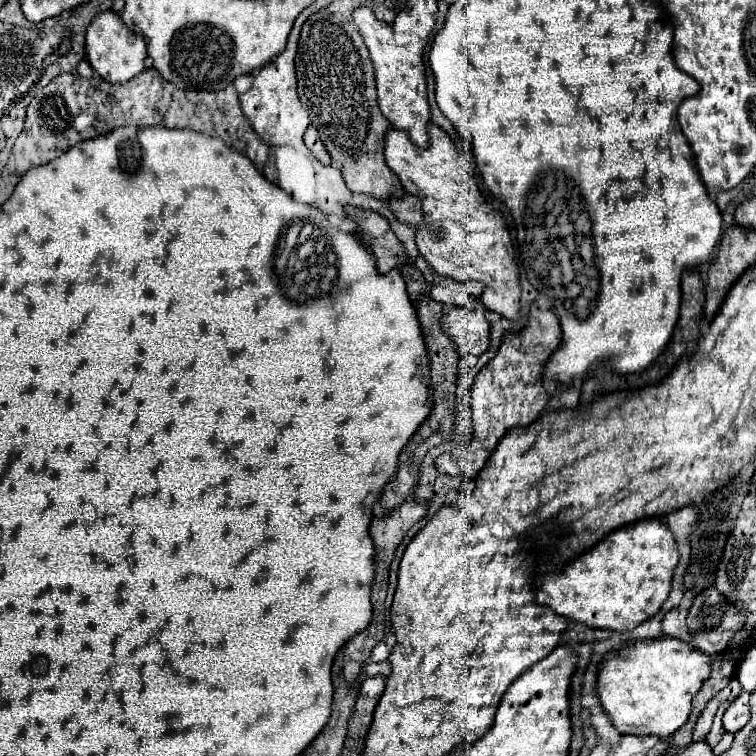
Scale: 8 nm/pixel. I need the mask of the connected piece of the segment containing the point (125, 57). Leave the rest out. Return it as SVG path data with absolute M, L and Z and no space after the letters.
M104 11L96 15L86 31L86 57L92 69L110 83L126 83L144 69L146 59L146 41L142 35L130 31L118 13Z

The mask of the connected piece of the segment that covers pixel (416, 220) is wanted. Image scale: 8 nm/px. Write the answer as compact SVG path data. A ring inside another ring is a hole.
M404 195L402 199L390 199L390 209L400 223L406 223L410 227L418 227L422 223L420 201L414 199L414 195Z

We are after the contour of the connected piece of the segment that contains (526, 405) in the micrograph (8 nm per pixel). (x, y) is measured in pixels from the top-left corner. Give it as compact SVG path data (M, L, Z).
M532 305L526 327L522 327L518 333L504 333L496 357L492 357L488 365L476 373L470 389L470 417L474 429L472 439L452 453L440 455L436 459L436 467L440 473L464 475L466 479L474 479L494 451L500 437L510 427L530 425L538 417L548 401L548 395L538 383L536 371L542 369L542 363L560 345L560 339L562 331L558 317L548 309L540 309L538 305Z

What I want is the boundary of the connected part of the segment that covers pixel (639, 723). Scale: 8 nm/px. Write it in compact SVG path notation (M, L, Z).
M662 635L658 639L640 639L628 641L620 649L612 649L606 653L604 661L598 667L596 693L600 697L604 713L614 723L616 731L622 735L658 735L668 737L676 729L680 729L690 715L692 697L700 689L702 681L710 675L710 659L708 655L696 651L690 643L684 643L676 637Z

